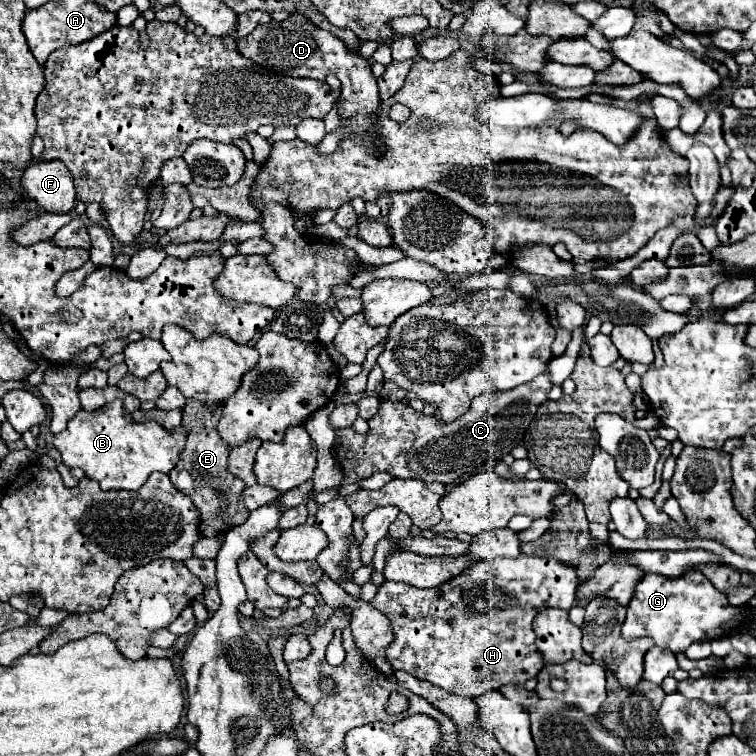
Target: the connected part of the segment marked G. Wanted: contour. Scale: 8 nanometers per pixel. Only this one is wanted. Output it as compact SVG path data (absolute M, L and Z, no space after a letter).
M644 574L628 604L626 622L622 624L624 640L650 636L656 646L684 652L692 642L706 642L728 636L728 630L744 624L748 606L732 606L704 574L686 574L686 578L662 578L660 574Z

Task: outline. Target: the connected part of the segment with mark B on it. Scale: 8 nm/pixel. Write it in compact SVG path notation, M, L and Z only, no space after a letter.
M114 400L94 412L80 410L68 428L54 436L54 448L62 454L68 468L84 470L86 478L96 480L102 490L138 490L152 472L170 472L184 448L184 430L170 434L156 422L134 422L124 410L122 400Z

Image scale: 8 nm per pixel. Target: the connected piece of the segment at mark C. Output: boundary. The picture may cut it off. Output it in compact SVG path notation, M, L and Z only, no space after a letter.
M544 370L526 386L516 386L506 392L480 394L474 398L470 410L450 424L438 424L434 418L426 418L426 414L416 412L404 402L382 400L376 416L368 420L370 436L358 436L351 431L352 427L336 432L334 452L344 472L344 484L356 482L358 478L370 478L376 472L388 472L394 478L416 478L448 486L500 462L522 442L538 406L548 400L552 390L550 378L550 372Z

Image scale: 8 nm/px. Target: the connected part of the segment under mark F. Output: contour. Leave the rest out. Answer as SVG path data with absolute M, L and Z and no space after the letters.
M46 160L28 166L22 184L30 198L34 198L44 210L70 212L74 208L74 180L64 162Z

